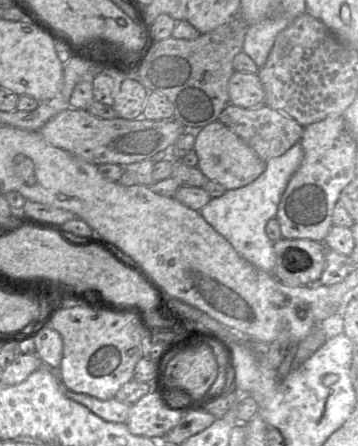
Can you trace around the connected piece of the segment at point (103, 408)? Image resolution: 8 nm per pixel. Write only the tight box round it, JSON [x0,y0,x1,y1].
[59,380,132,423]

